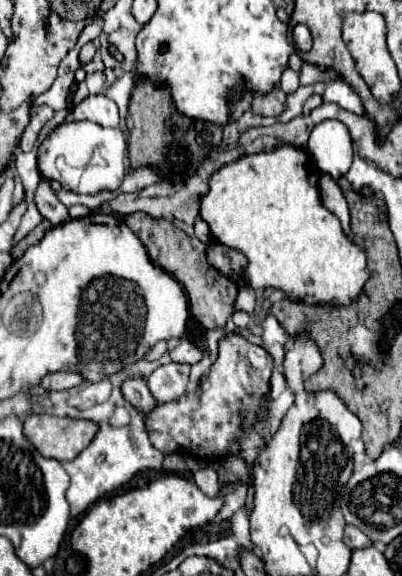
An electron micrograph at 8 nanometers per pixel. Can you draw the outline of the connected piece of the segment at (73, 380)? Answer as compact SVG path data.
M62 371L62 373L50 373L42 379L42 389L50 389L50 391L64 391L64 389L72 389L78 387L82 383L82 375L80 373L72 373L72 371Z

